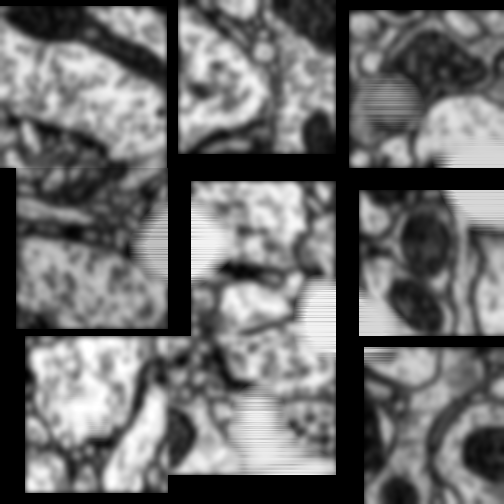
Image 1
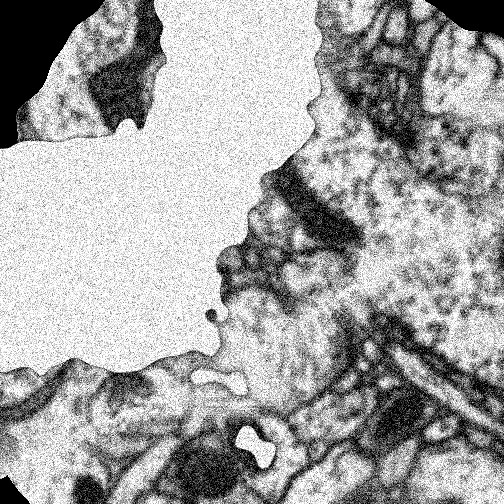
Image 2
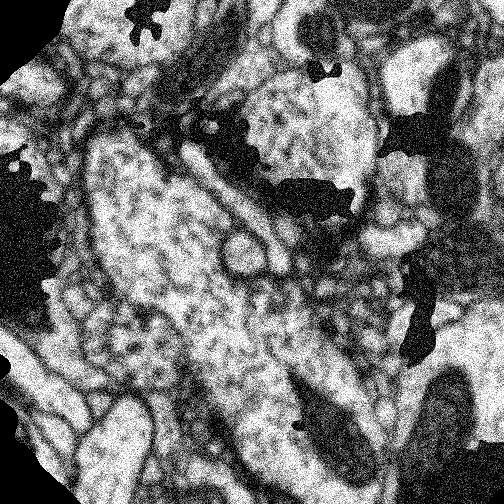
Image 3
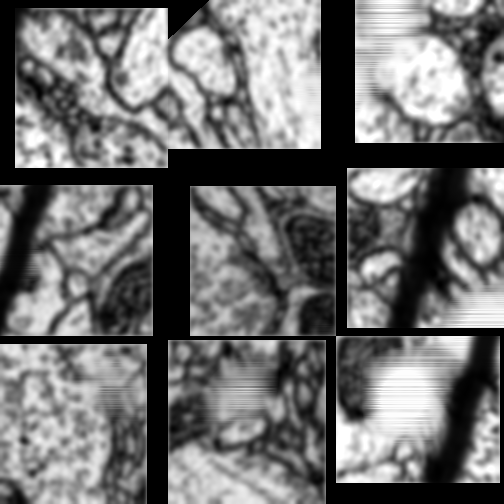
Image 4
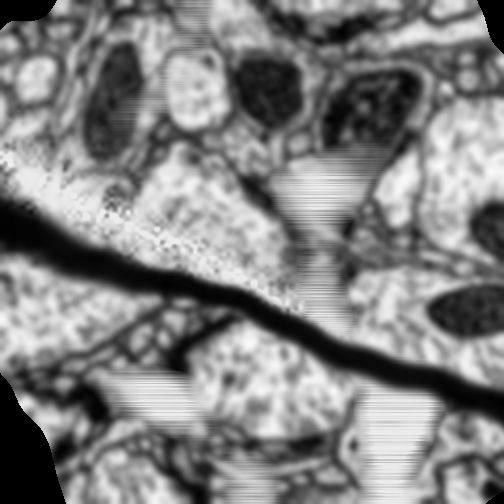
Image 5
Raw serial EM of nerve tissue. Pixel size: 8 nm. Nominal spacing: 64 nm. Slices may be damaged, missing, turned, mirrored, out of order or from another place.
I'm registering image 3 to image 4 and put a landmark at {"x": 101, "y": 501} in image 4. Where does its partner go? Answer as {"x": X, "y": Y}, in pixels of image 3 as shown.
{"x": 94, "y": 184}

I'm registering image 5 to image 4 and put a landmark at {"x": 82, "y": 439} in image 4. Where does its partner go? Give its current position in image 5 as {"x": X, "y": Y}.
{"x": 274, "y": 401}

